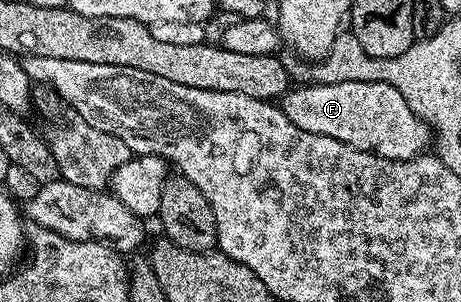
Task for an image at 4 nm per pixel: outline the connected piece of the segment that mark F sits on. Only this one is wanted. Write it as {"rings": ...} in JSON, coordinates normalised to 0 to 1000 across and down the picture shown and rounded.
{"rings":[[[694,268],[668,288],[640,281],[614,318],[610,351],[644,427],[722,454],[722,467],[740,467],[779,503],[807,503],[837,526],[896,526],[920,510],[939,467],[928,411],[896,374],[874,311],[835,272]]]}

